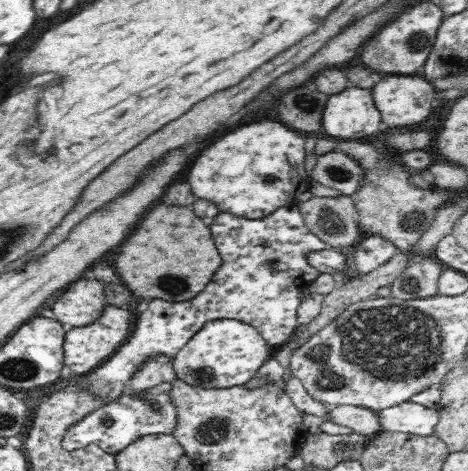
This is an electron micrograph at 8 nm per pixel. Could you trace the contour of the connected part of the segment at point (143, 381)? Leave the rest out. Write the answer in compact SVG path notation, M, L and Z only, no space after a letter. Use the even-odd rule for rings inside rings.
M157 354L146 359L131 376L130 388L133 396L143 398L152 387L162 382L172 383L177 378L173 369L172 357L166 354Z

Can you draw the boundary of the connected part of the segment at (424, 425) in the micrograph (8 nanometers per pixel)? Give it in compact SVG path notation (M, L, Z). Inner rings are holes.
M402 402L388 409L378 411L384 432L400 432L420 436L436 435L436 425L441 416L435 408L427 408L416 402Z

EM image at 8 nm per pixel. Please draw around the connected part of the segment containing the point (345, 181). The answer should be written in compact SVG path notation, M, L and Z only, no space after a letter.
M332 151L318 157L318 162L310 175L318 183L350 197L360 189L363 168L352 157Z

